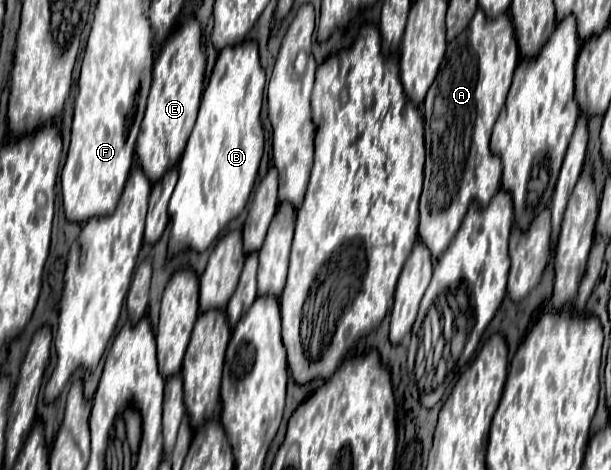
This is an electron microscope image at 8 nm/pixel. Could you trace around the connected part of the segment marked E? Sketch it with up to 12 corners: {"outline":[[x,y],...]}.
{"outline":[[201,23],[153,65],[137,157],[155,183],[179,163],[203,93]]}

